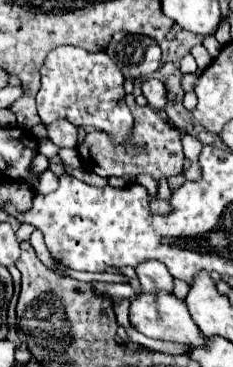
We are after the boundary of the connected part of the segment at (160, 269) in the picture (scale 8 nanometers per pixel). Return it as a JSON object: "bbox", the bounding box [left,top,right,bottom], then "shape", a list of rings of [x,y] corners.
{"bbox":[136,261,172,291],"shape":[[[144,261],[142,265],[136,267],[136,275],[140,279],[142,291],[154,291],[154,289],[172,291],[172,277],[160,261]]]}

